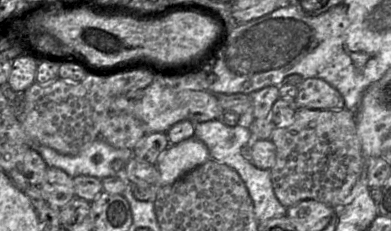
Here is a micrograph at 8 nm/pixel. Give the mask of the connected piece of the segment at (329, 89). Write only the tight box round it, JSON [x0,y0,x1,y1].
[295,78,345,110]

